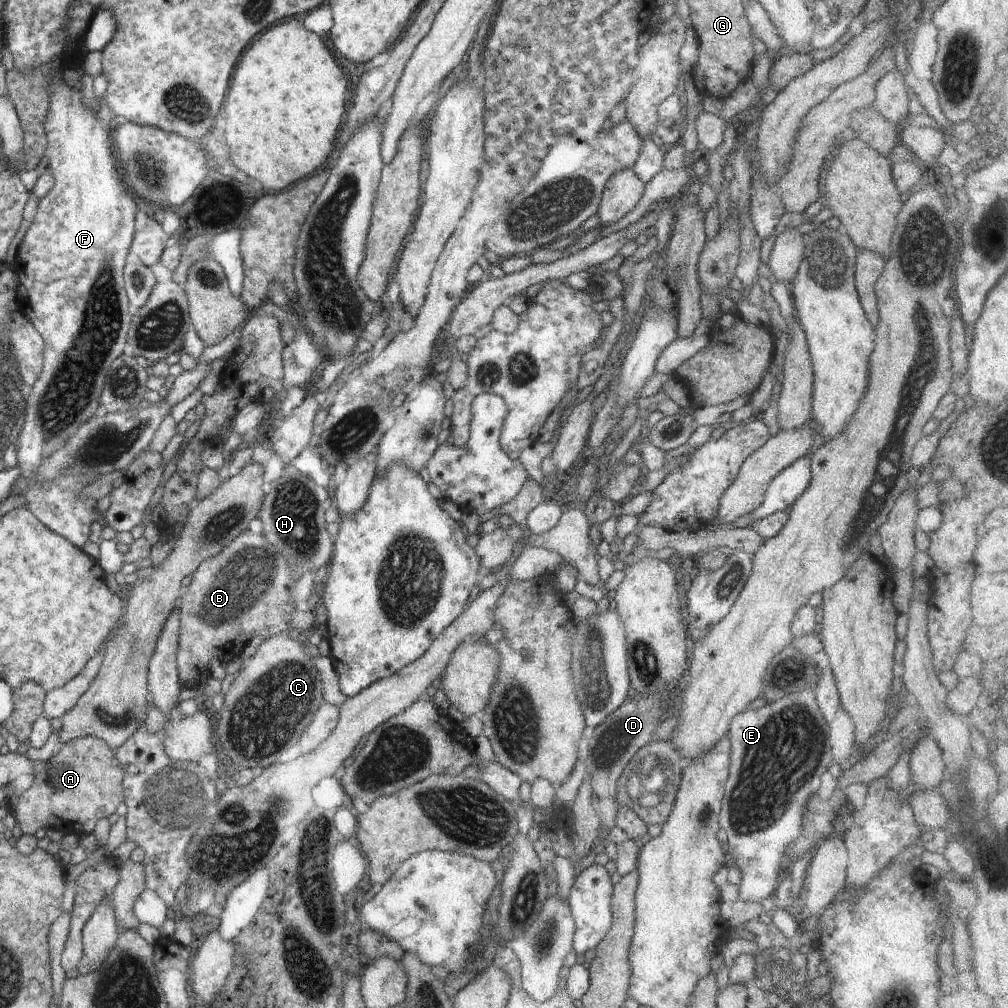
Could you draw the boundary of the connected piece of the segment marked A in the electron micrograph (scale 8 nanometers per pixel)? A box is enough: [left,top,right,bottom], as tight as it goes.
[11,736,124,836]

